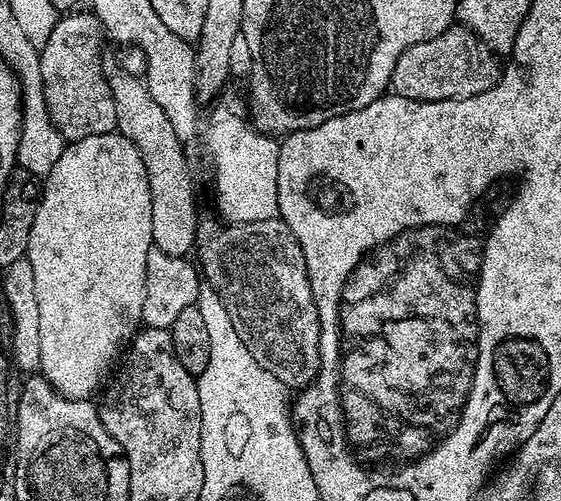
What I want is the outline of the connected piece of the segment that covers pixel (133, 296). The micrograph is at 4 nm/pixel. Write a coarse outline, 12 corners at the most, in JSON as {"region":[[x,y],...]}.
{"region":[[68,142],[26,255],[39,373],[91,399],[141,329],[150,180]]}

